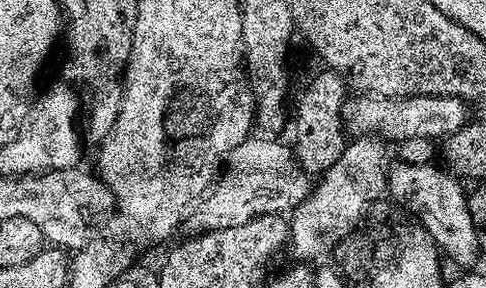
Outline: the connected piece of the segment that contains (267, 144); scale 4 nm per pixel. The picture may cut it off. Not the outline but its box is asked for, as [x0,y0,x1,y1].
[183,137,311,237]

